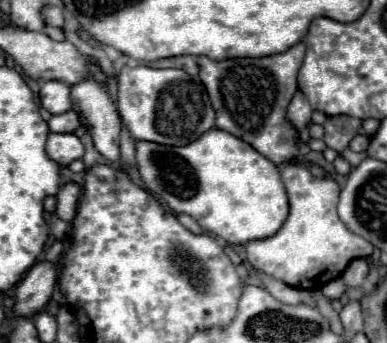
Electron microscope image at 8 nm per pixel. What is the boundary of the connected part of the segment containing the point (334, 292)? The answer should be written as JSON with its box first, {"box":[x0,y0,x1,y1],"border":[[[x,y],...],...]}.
{"box":[321,279,345,299],"border":[[[335,279],[335,281],[329,281],[329,283],[321,289],[321,293],[323,293],[327,299],[341,299],[341,295],[345,293],[345,285],[343,285],[341,279]]]}

